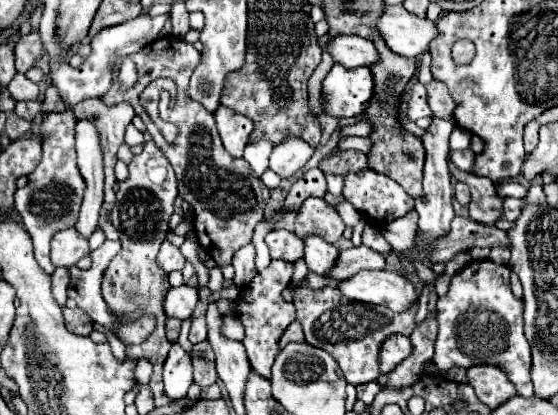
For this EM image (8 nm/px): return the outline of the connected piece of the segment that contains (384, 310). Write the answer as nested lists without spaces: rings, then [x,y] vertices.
[[[292,286],[290,288],[294,294],[292,304],[296,306],[296,318],[300,320],[304,328],[306,342],[312,346],[318,346],[332,354],[344,372],[346,382],[350,384],[362,384],[362,382],[372,382],[380,376],[378,372],[378,350],[380,344],[390,336],[390,334],[404,334],[410,336],[412,330],[416,328],[416,312],[418,304],[410,306],[410,310],[404,310],[402,314],[394,314],[388,306],[376,306],[376,304],[364,304],[364,302],[348,302],[348,300],[338,300],[336,302],[336,288],[322,288],[322,290],[312,290],[312,288],[302,288],[302,286]]]

